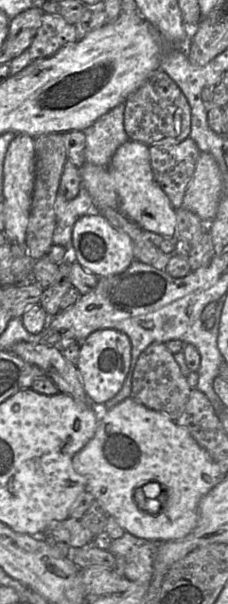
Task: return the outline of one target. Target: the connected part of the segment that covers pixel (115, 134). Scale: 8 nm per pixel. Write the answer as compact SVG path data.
M123 102L83 130L86 136L86 162L109 167L116 150L129 140L124 129L124 110Z

